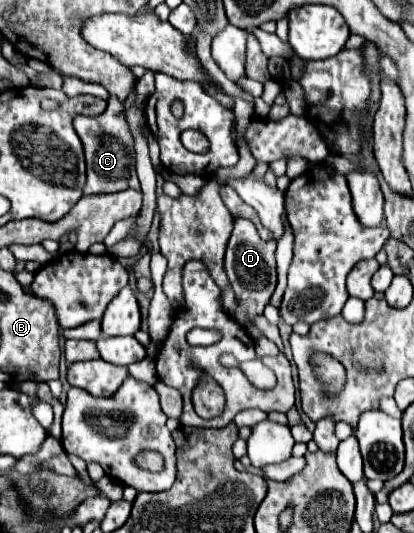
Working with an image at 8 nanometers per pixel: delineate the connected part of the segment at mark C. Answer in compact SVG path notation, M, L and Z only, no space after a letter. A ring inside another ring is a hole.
M111 95L105 113L97 117L77 115L73 127L83 143L85 161L87 161L87 183L83 195L101 195L101 193L119 193L125 189L139 189L139 179L135 171L135 137L131 127L127 127L123 103Z

